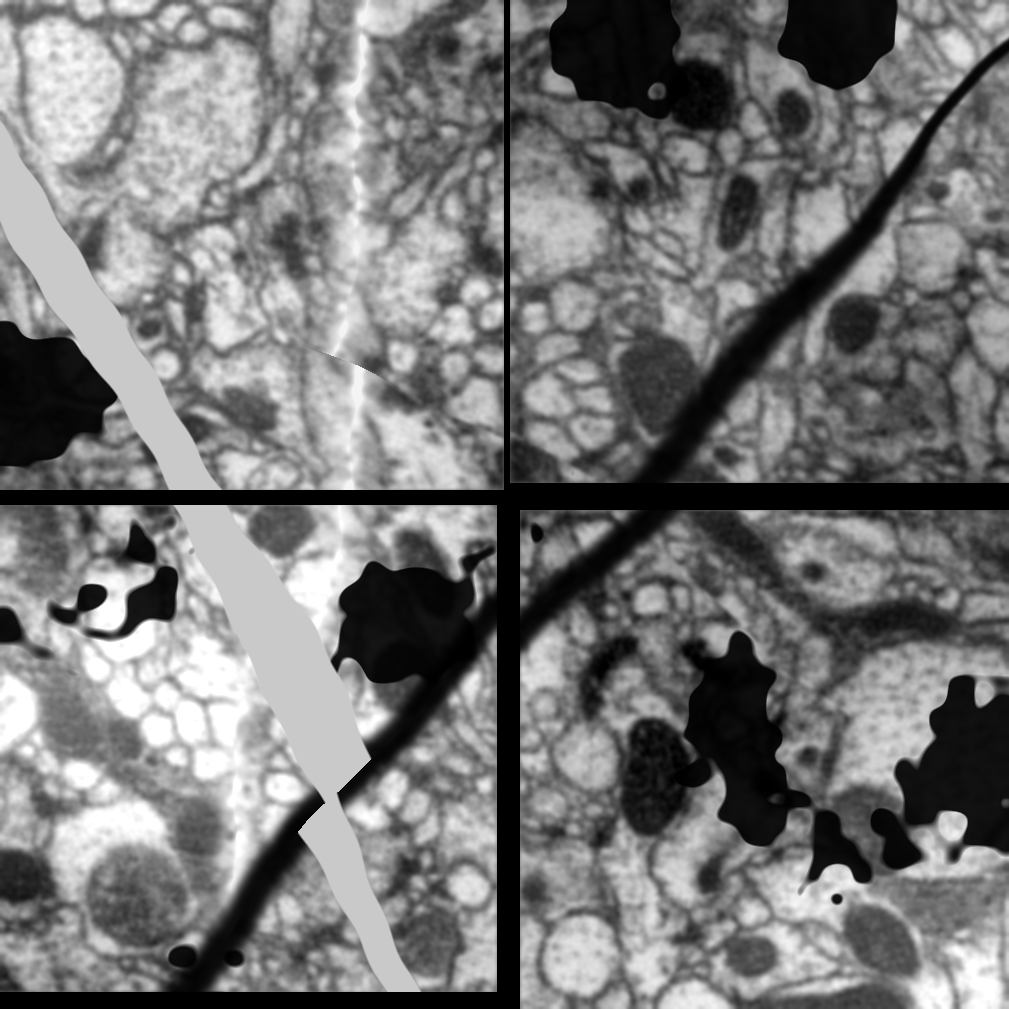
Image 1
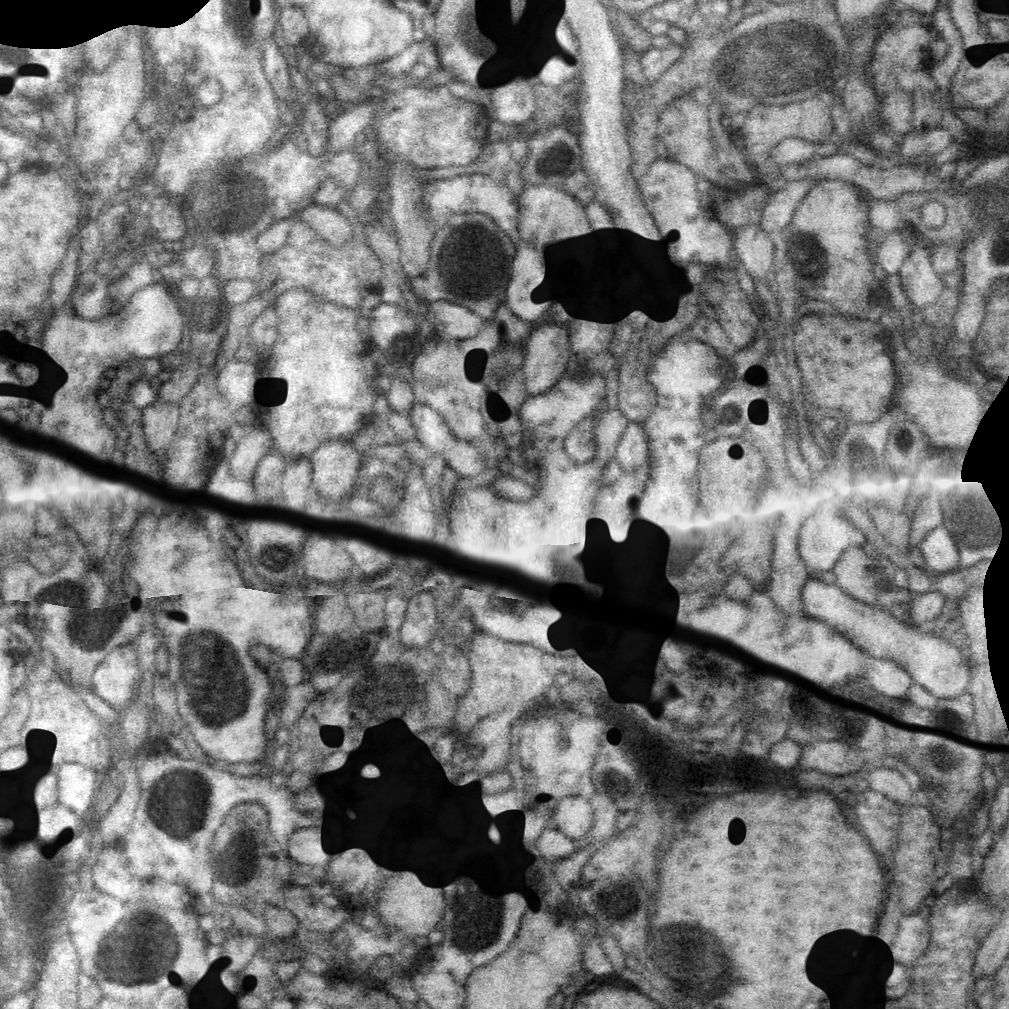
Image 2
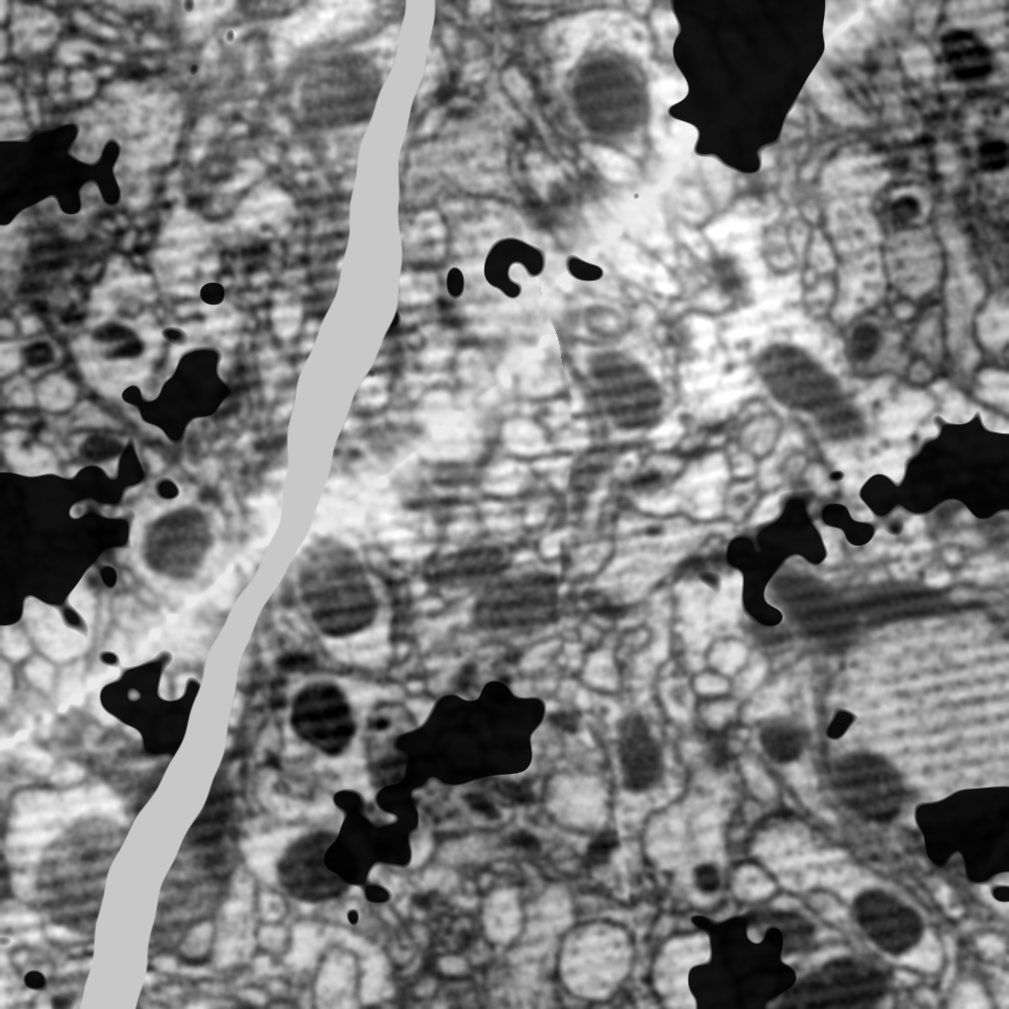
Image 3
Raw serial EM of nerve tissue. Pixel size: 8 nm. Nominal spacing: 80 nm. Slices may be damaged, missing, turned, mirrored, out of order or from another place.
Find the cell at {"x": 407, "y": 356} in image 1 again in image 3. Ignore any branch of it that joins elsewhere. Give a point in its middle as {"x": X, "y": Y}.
{"x": 372, "y": 390}

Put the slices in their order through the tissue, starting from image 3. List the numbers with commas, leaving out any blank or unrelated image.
3, 2, 1

